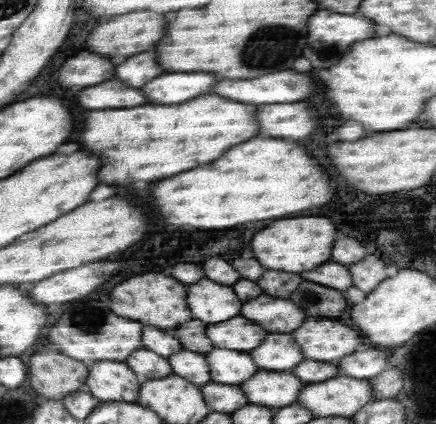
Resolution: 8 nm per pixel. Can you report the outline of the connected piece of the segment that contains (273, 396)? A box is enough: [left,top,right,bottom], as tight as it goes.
[240,371,305,407]

